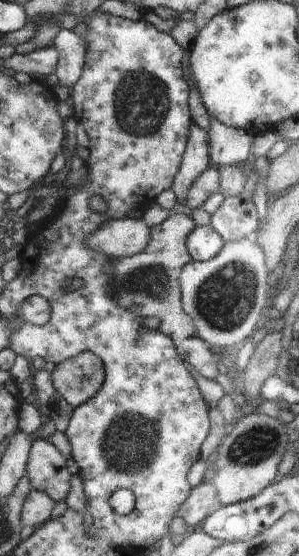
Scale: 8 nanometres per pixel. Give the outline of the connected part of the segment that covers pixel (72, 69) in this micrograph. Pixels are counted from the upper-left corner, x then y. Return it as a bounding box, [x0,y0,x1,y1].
[56,29,87,90]

